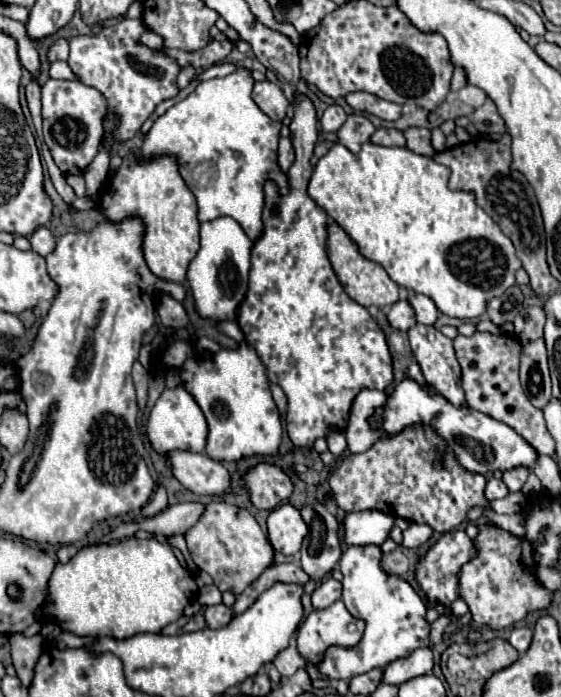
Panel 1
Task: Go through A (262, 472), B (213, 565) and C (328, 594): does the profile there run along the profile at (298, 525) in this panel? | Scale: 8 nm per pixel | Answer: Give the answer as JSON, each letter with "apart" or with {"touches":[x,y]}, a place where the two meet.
{"A":{"touches":[278,506]},"B":{"touches":[270,542]},"C":"apart"}

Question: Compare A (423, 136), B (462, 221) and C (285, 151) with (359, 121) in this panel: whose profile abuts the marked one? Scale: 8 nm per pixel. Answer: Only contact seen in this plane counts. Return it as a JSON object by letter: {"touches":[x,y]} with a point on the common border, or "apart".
{"A":"apart","B":{"touches":[345,145]},"C":"apart"}

